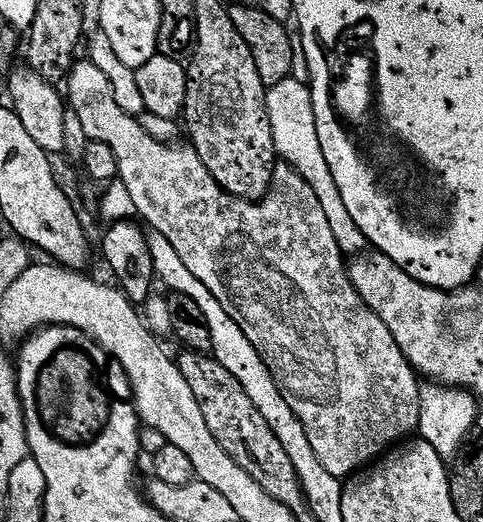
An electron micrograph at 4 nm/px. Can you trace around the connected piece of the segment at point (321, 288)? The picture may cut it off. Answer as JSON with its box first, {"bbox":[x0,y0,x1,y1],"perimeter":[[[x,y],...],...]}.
{"bbox":[64,59,420,478],"perimeter":[[[75,59],[64,77],[65,84],[65,103],[68,105],[69,111],[74,112],[76,118],[80,118],[80,126],[84,126],[86,139],[104,142],[112,150],[118,166],[117,179],[124,186],[124,190],[128,190],[128,198],[132,198],[135,213],[139,217],[142,215],[150,223],[149,227],[153,231],[164,234],[164,238],[168,238],[168,242],[172,242],[172,250],[176,250],[176,254],[180,254],[180,262],[184,262],[184,266],[188,266],[188,270],[192,270],[192,274],[196,274],[196,278],[200,278],[200,282],[204,282],[204,286],[208,286],[208,290],[216,298],[216,302],[220,302],[222,309],[236,321],[240,330],[244,330],[244,338],[248,338],[248,342],[252,342],[252,346],[256,350],[256,354],[260,354],[268,374],[272,374],[272,378],[283,393],[289,394],[295,401],[307,400],[310,403],[300,404],[298,401],[294,404],[294,413],[300,426],[304,426],[304,434],[308,438],[313,452],[316,453],[320,466],[324,466],[324,470],[328,470],[328,474],[346,478],[357,473],[363,466],[369,465],[375,458],[381,457],[387,449],[397,445],[403,438],[409,437],[418,426],[420,377],[404,358],[400,346],[396,346],[392,334],[388,334],[388,326],[384,326],[384,322],[380,322],[377,314],[364,303],[358,291],[352,286],[347,261],[336,242],[336,237],[332,234],[331,227],[328,226],[328,218],[325,216],[323,208],[320,207],[320,202],[313,193],[312,186],[308,186],[308,182],[304,182],[304,178],[300,178],[296,169],[285,162],[278,162],[272,170],[267,192],[260,199],[245,200],[242,197],[236,197],[226,192],[213,180],[207,166],[204,166],[197,156],[196,150],[189,143],[157,141],[156,138],[152,138],[152,135],[146,134],[141,129],[137,116],[129,116],[124,110],[120,110],[120,106],[116,106],[116,102],[112,98],[112,86],[108,86],[108,78],[104,78],[104,73],[90,59]]]}

